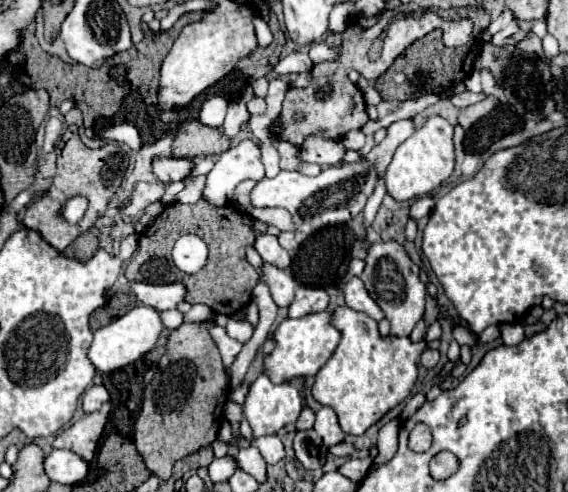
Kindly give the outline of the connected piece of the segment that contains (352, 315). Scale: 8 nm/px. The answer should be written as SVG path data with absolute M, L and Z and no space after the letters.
M337 307L331 313L331 323L341 333L341 341L331 359L315 375L311 393L321 405L327 405L337 413L345 433L363 435L411 393L417 381L417 363L425 351L425 341L411 343L409 337L381 337L377 321L349 307Z

